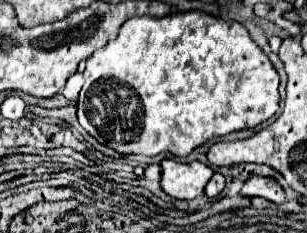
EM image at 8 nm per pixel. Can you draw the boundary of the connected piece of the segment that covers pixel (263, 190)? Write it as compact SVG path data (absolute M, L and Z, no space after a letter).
M252 176L250 180L244 182L244 188L240 192L242 196L260 196L266 198L274 204L284 202L284 190L274 178L262 178L262 176Z

